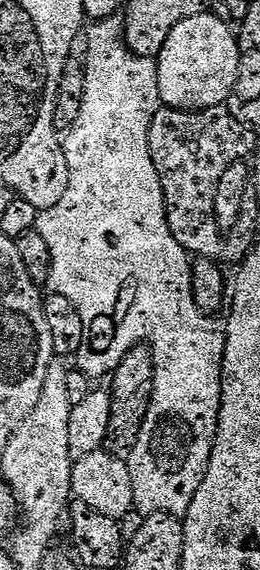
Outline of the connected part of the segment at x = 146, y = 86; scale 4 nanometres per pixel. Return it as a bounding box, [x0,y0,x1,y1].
[37,16,226,519]

